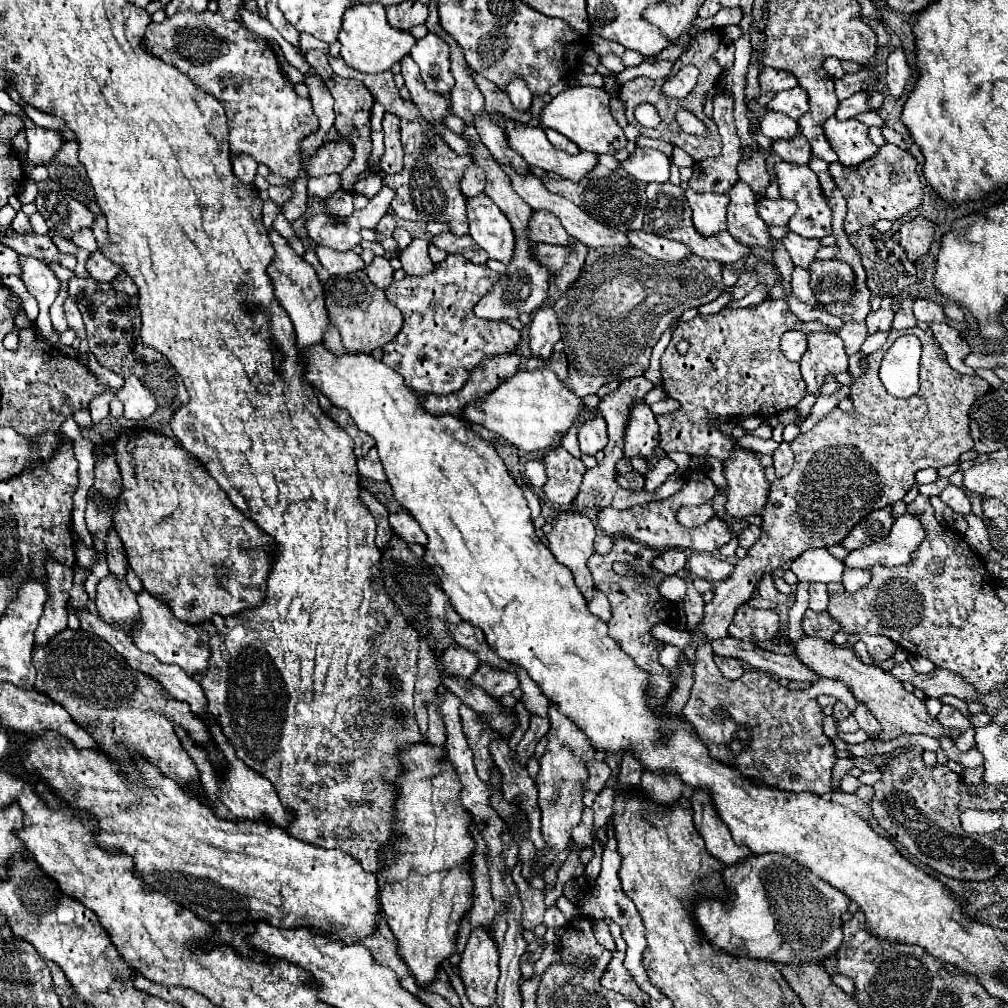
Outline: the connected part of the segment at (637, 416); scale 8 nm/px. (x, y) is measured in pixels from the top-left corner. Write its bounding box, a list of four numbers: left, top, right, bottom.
[626,405,660,461]

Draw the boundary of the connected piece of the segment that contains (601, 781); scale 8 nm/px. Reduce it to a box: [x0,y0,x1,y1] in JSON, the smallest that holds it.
[584,759,612,793]

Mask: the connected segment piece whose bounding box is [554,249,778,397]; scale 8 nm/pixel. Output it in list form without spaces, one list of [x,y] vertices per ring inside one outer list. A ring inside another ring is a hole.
[[[588,249],[588,257],[580,277],[568,289],[568,293],[564,293],[554,303],[554,311],[560,321],[562,341],[566,345],[564,353],[570,361],[570,373],[564,383],[568,383],[576,395],[586,397],[596,393],[608,381],[640,377],[648,369],[652,347],[658,343],[660,335],[668,329],[672,319],[680,317],[684,309],[710,303],[726,289],[732,293],[734,299],[742,299],[760,281],[764,281],[770,287],[778,279],[774,269],[770,269],[768,265],[758,265],[754,271],[756,275],[744,287],[724,287],[722,265],[718,261],[708,261],[692,255],[690,261],[682,261],[680,265],[668,265],[664,261],[656,261],[654,257],[646,255],[640,249],[592,249],[592,251]]]

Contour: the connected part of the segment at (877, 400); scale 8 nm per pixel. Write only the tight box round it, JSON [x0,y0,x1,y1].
[700,327,990,639]

